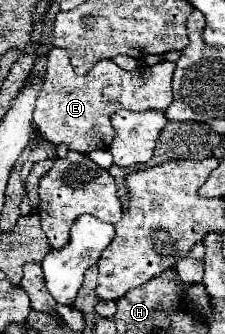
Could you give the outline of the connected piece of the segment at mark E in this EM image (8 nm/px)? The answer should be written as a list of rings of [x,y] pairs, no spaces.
[[[53,48],[49,52],[47,60],[47,72],[45,72],[45,84],[39,92],[37,108],[33,114],[33,122],[39,128],[39,132],[53,144],[65,144],[69,150],[87,154],[91,150],[105,150],[107,144],[111,144],[115,132],[111,128],[111,116],[115,110],[165,110],[171,104],[171,76],[175,70],[173,62],[159,62],[155,66],[141,66],[133,72],[127,72],[119,68],[113,60],[101,60],[97,62],[85,76],[75,74],[75,70],[69,64],[69,56],[63,48]]]

